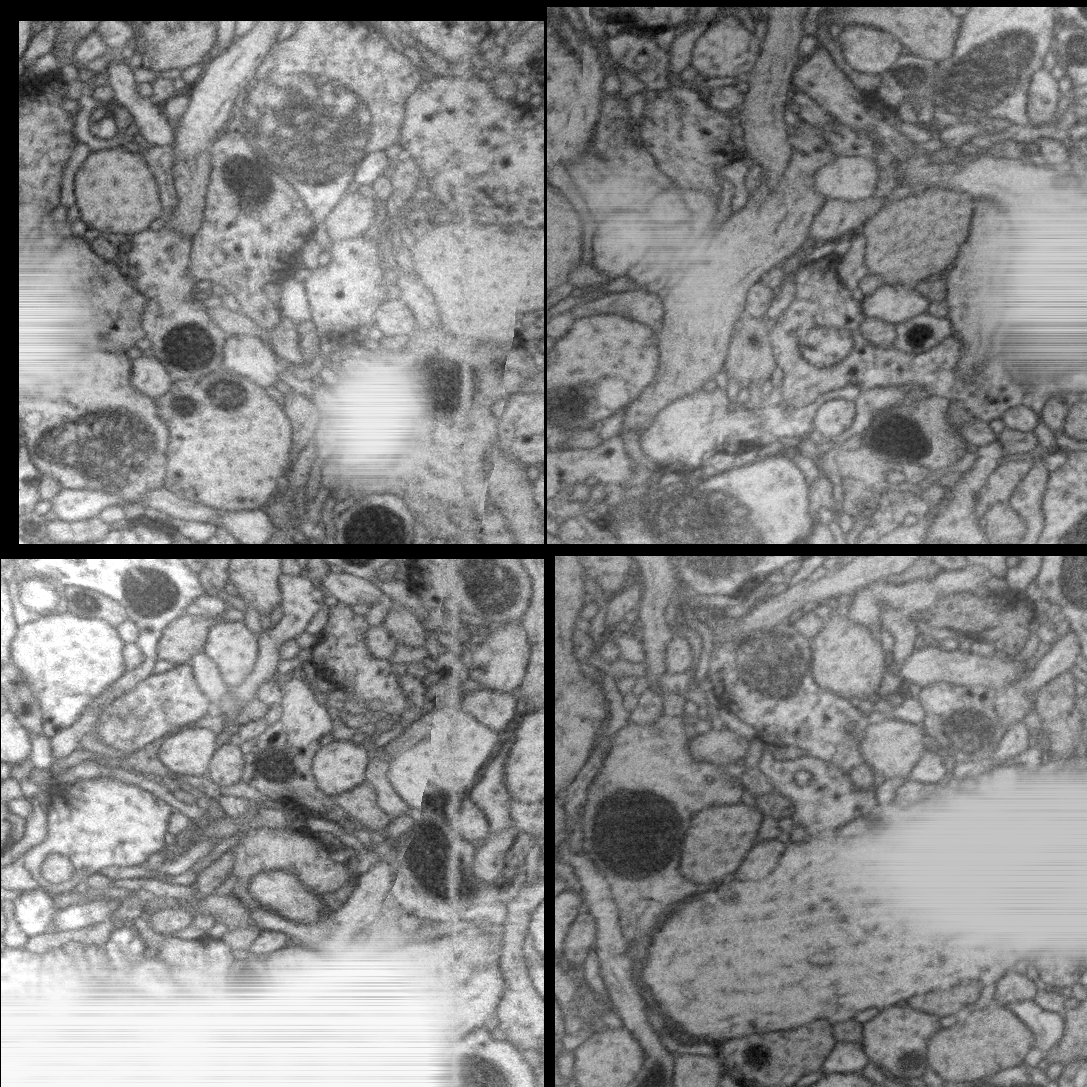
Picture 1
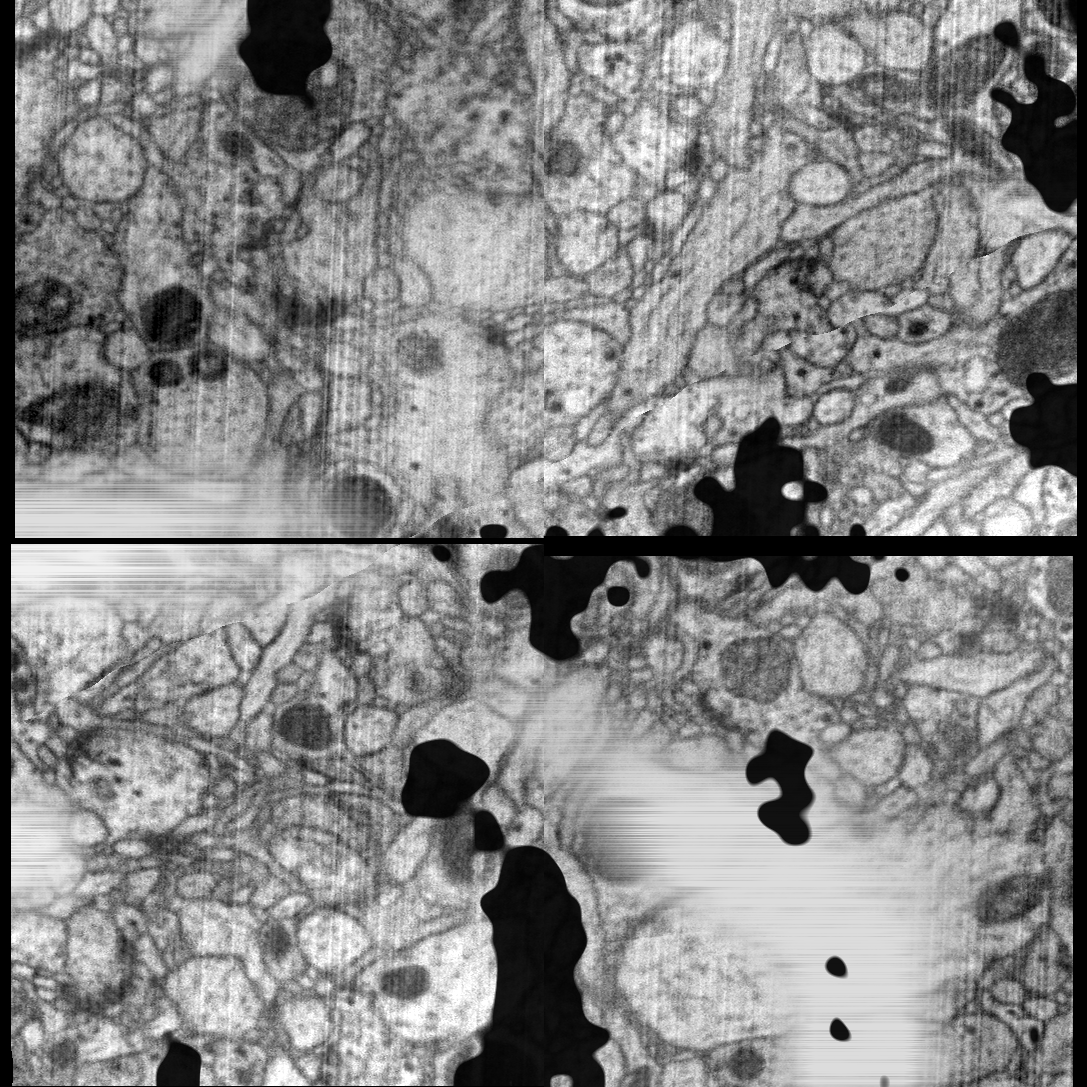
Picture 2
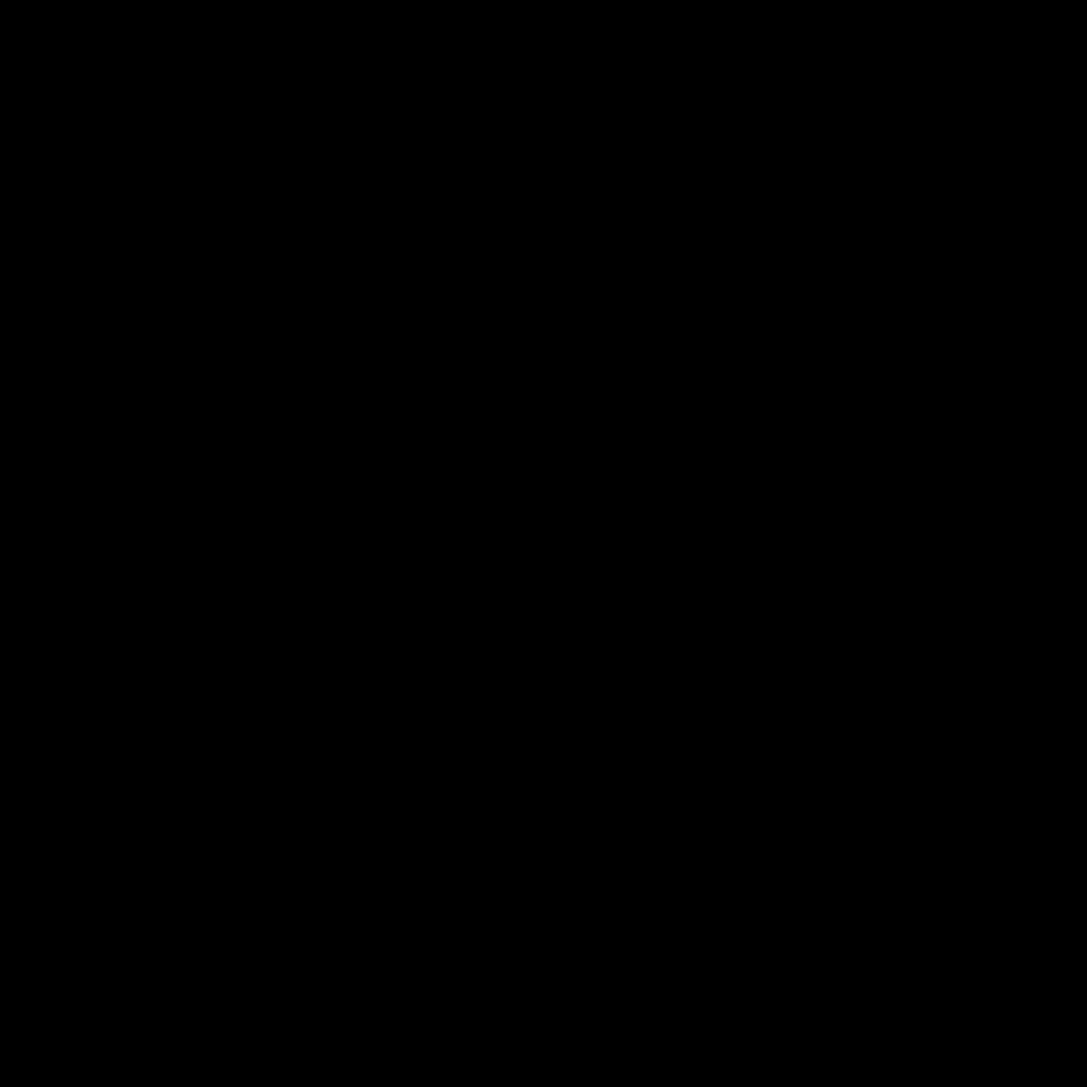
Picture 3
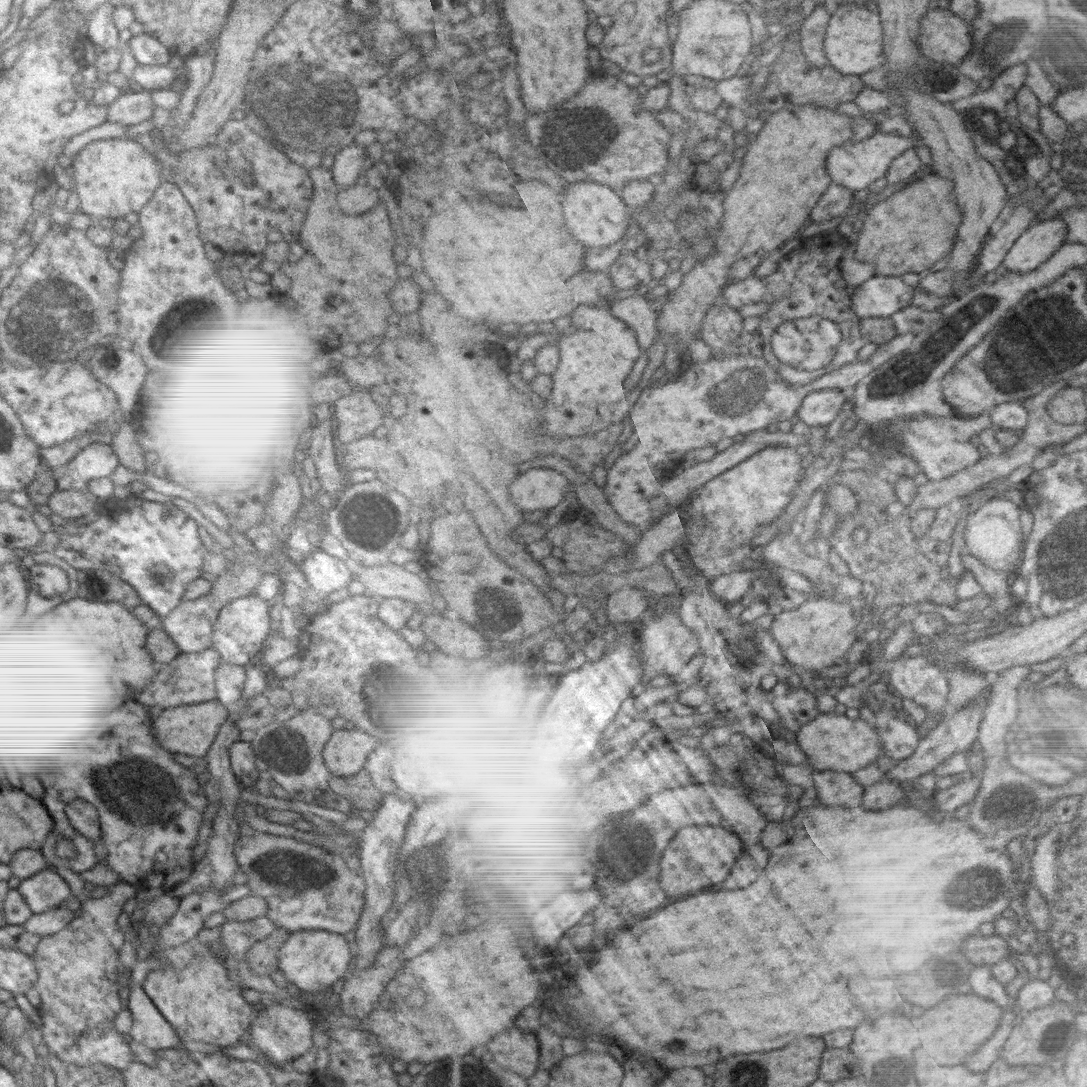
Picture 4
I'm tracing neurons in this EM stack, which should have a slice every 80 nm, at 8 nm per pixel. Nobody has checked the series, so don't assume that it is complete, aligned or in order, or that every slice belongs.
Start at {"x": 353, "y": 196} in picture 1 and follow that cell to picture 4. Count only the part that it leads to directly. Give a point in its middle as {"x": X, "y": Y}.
{"x": 356, "y": 200}

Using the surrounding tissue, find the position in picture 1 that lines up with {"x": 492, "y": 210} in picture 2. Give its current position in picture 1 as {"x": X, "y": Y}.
{"x": 510, "y": 242}

